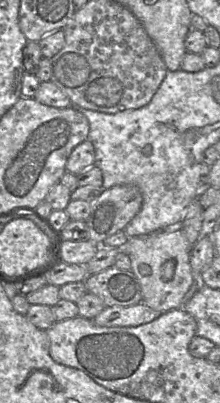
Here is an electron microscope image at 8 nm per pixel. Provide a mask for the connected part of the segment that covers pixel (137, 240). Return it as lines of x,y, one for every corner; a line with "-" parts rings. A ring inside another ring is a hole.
180,226
128,238
120,252
126,253
131,260
131,271
141,288
141,303
160,313
182,308
183,298
194,282
193,270
190,266
191,248
-
170,259
175,261
175,272
173,278
166,281
162,278
161,268

